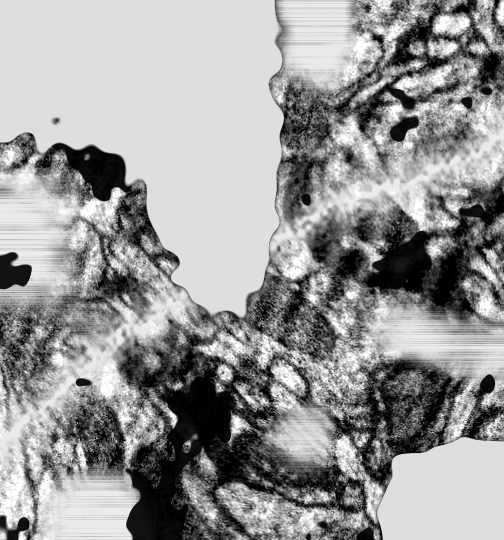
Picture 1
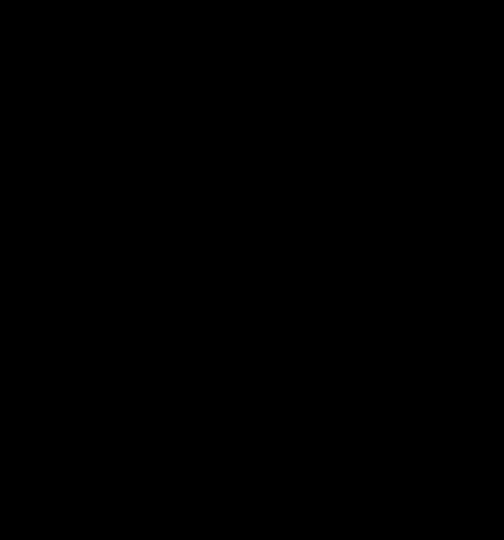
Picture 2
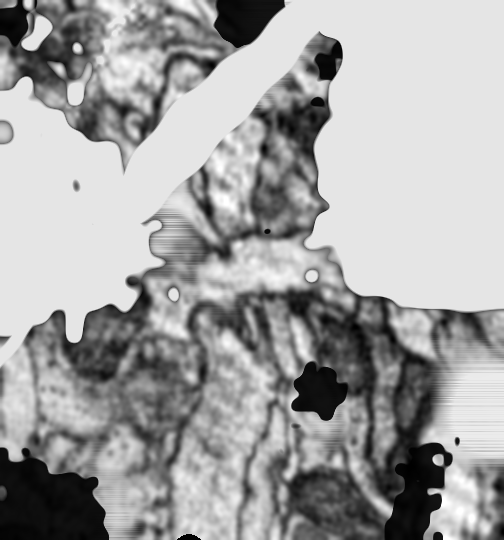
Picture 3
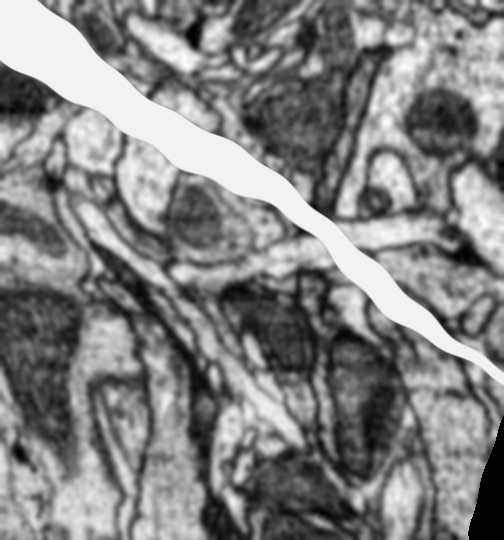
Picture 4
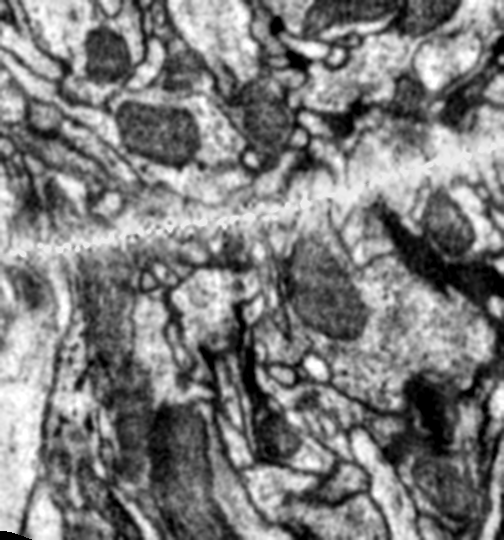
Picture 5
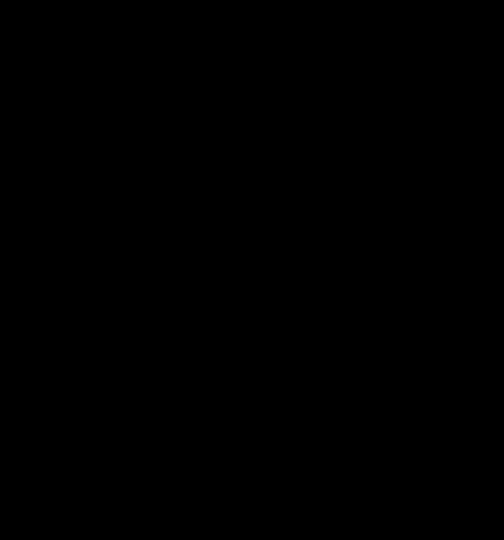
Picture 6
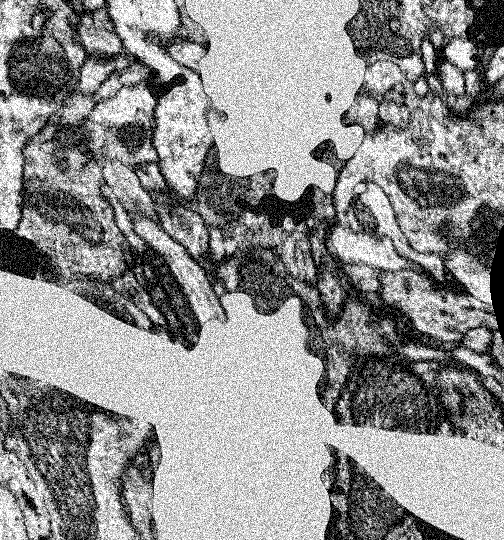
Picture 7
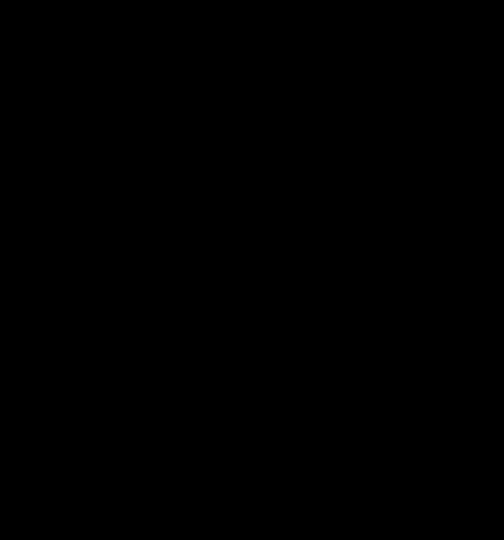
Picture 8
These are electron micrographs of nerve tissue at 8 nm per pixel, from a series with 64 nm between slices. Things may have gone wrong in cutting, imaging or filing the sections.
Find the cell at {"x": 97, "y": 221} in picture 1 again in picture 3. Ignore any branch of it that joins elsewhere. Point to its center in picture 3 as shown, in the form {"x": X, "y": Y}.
{"x": 134, "y": 80}

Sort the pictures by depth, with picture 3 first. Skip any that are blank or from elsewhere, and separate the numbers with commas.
3, 4, 7, 1, 5

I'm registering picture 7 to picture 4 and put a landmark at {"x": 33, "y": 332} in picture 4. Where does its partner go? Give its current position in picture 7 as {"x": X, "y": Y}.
{"x": 55, "y": 420}

